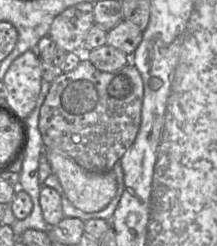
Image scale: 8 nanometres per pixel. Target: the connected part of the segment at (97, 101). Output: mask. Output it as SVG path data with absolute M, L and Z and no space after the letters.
M87 58L82 59L75 69L70 72L59 73L50 84L50 89L48 94L45 97L45 100L40 108L39 114L39 131L44 142L44 147L46 149L56 150L59 153L65 154L73 159L79 166L85 169L88 172L92 173L102 173L110 172L114 164L122 158L125 152L134 142L137 133L140 128L141 116L142 116L142 107L144 99L144 84L141 77L141 74L137 67L132 63L128 63L126 66L114 72L104 72L98 70Z

